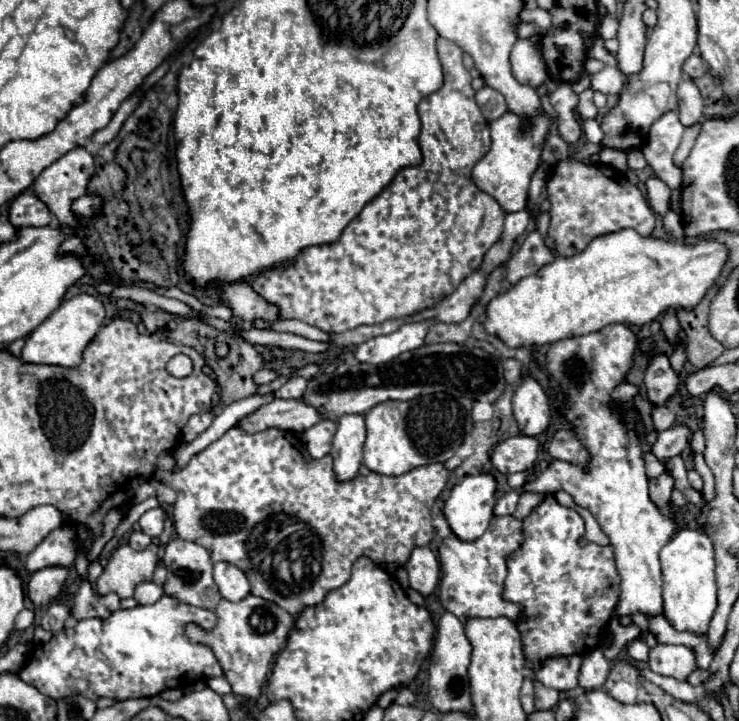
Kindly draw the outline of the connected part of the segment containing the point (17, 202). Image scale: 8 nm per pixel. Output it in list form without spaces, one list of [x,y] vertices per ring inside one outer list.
[[[23,192],[19,194],[7,208],[9,222],[15,228],[21,226],[47,226],[51,224],[51,214],[47,208],[43,208],[41,200],[35,200],[33,192]]]

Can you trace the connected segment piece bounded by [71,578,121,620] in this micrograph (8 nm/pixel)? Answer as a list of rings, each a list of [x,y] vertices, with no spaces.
[[[83,578],[79,582],[79,590],[73,598],[73,610],[71,614],[77,618],[77,620],[83,620],[83,618],[109,618],[115,610],[119,610],[119,596],[115,592],[111,594],[105,594],[105,596],[99,596],[93,588],[87,578]]]

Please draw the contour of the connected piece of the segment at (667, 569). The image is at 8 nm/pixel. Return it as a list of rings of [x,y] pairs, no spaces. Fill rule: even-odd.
[[[681,528],[663,546],[661,554],[663,572],[663,608],[665,618],[677,630],[689,630],[703,634],[709,628],[711,616],[717,608],[717,586],[715,586],[715,560],[713,542],[701,528]]]

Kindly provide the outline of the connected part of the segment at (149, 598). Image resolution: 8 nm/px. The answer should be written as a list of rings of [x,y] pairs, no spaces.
[[[147,582],[147,584],[139,584],[139,588],[135,588],[135,600],[139,604],[155,604],[159,598],[163,596],[163,588],[153,584],[153,582]]]

